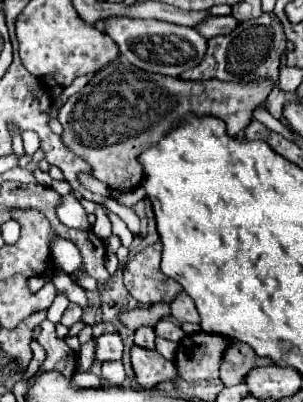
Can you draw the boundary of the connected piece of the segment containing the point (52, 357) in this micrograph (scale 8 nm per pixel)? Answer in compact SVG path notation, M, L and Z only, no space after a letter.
M50 321L42 323L42 333L38 337L38 343L46 349L46 359L44 359L42 367L40 367L40 371L36 373L38 377L44 371L56 371L56 369L64 377L74 375L74 371L76 371L76 353L68 347L66 339L56 337L54 323L50 323Z

